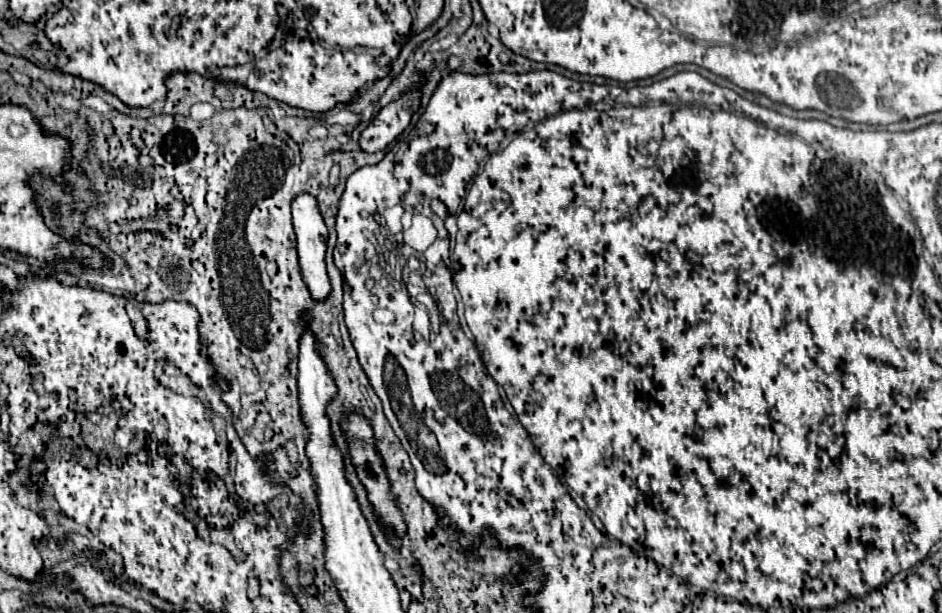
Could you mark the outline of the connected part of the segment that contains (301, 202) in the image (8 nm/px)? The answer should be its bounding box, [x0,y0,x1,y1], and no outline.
[293,193,331,301]

